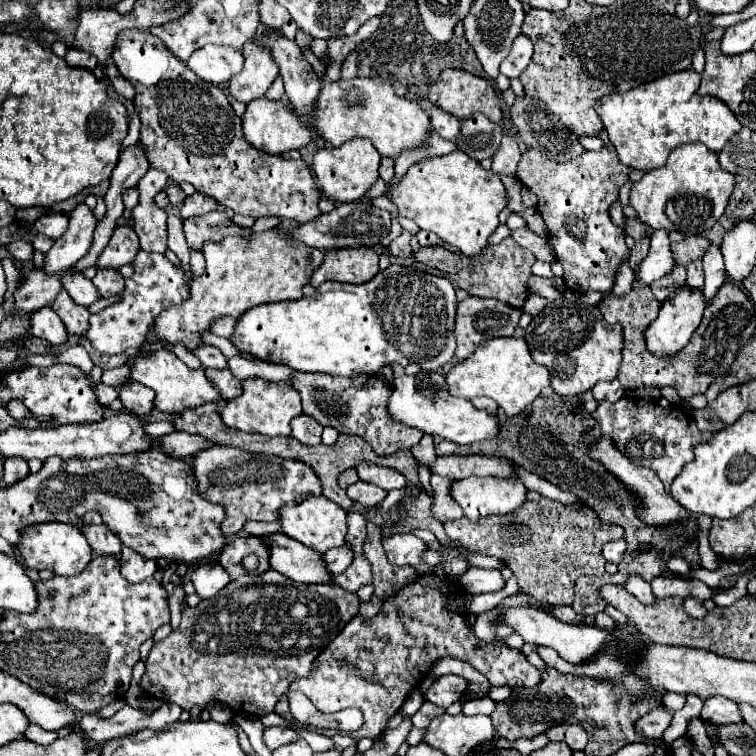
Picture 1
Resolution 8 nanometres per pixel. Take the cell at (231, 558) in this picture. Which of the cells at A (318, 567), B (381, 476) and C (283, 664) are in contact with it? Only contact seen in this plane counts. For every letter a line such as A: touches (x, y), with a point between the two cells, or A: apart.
A: touches (269, 550)
B: apart
C: touches (261, 573)

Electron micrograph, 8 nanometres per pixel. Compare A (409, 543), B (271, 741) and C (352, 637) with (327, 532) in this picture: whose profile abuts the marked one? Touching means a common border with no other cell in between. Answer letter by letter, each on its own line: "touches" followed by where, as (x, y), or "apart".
A: apart
B: apart
C: apart

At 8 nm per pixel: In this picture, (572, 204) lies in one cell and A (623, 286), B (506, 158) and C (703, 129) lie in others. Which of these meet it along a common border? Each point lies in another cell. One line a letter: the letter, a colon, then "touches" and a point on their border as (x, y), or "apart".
A: touches (615, 275)
B: touches (517, 165)
C: touches (617, 154)

